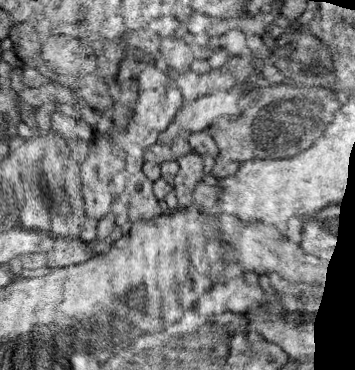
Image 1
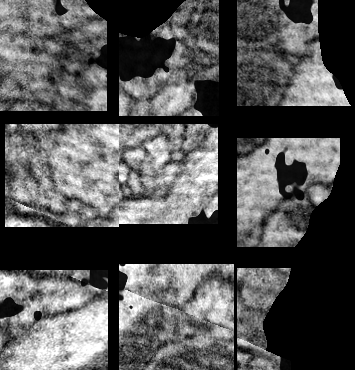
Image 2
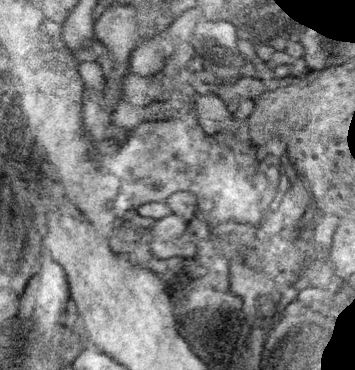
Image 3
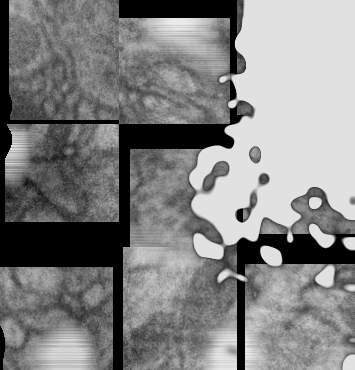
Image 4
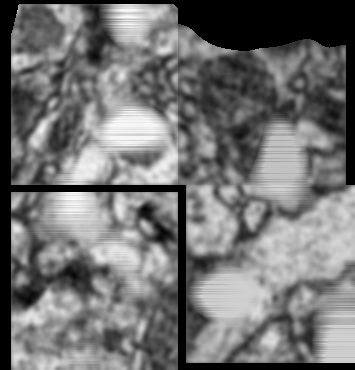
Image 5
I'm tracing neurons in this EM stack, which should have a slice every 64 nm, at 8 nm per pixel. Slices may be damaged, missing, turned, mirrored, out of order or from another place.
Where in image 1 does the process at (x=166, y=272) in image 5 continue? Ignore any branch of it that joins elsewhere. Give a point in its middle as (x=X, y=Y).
(x=61, y=254)

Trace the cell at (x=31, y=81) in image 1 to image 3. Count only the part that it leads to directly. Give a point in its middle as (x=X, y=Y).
(x=270, y=85)

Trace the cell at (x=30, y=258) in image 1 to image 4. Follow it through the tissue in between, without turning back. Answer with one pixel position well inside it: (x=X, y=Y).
(x=90, y=300)

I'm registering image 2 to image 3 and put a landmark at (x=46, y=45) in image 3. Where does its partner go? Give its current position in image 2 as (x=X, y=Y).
(x=10, y=363)

